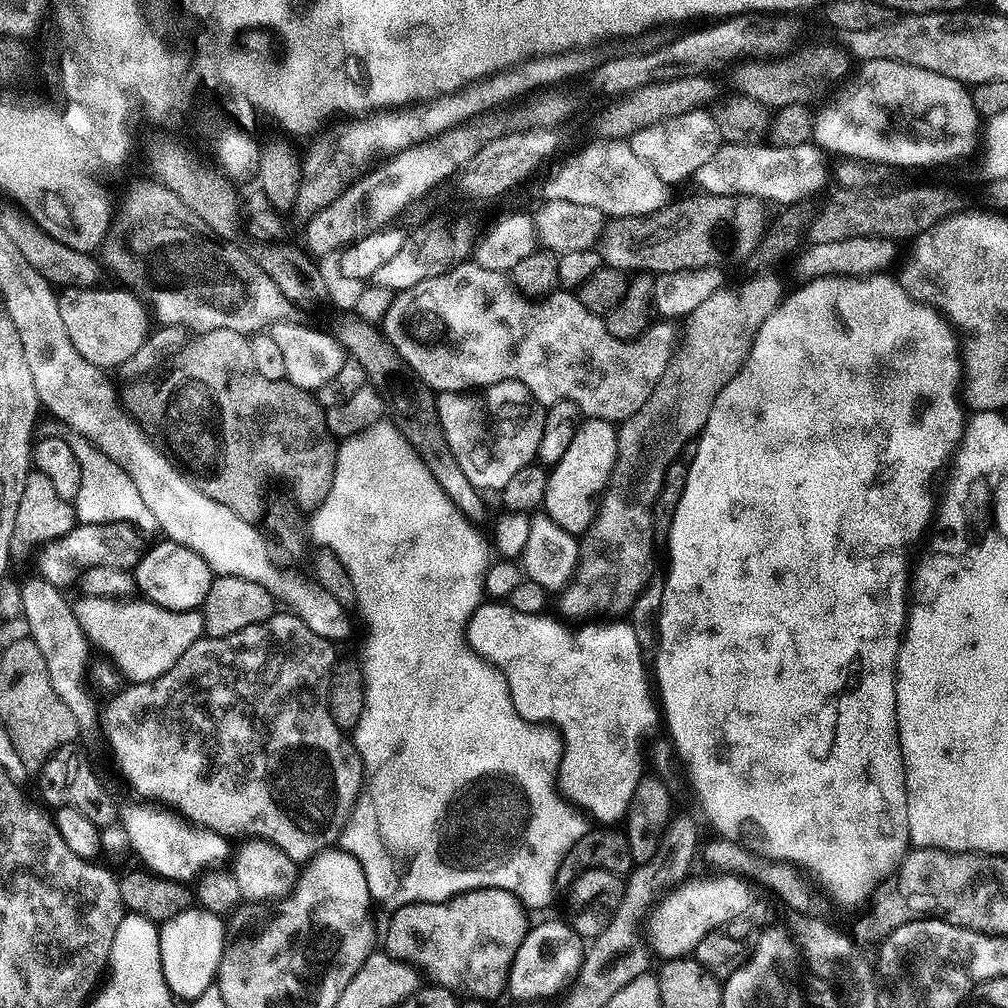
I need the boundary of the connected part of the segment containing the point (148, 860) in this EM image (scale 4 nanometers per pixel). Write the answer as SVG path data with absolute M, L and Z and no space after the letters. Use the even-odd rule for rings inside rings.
M172 818L176 820L124 820L123 821L123 828L126 830L126 834L129 835L129 842L131 851L136 851L138 855L140 855L141 860L145 863L143 864L147 871L155 874L156 876L160 877L163 880L179 880L181 882L189 882L188 880L195 881L197 878L203 877L205 873L209 870L216 870L219 864L224 864L227 862L229 863L230 860L230 848L228 852L228 844L230 844L229 837L220 836L217 832L211 832L208 828L198 828L195 826L189 826L183 819L180 818Z

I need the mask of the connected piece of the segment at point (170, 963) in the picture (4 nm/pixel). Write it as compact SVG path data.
M190 906L182 914L159 925L162 974L173 997L180 1002L198 998L217 979L220 959L224 957L224 923L206 908Z

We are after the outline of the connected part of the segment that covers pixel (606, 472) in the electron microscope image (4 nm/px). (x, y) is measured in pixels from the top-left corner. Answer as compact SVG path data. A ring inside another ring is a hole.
M581 419L578 434L574 434L566 454L562 454L557 464L551 465L542 505L543 515L549 516L567 532L587 532L596 521L598 505L612 482L619 454L618 428L613 421Z

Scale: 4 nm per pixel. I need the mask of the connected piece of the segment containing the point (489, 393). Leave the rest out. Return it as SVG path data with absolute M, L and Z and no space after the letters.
M507 380L498 382L483 390L470 392L442 392L436 396L438 422L442 422L442 430L446 434L446 442L450 442L450 450L454 450L454 458L458 458L458 466L462 466L462 474L470 478L475 488L487 490L496 488L503 490L508 482L522 466L533 463L537 459L538 442L542 442L542 426L545 409L522 386L522 382Z

